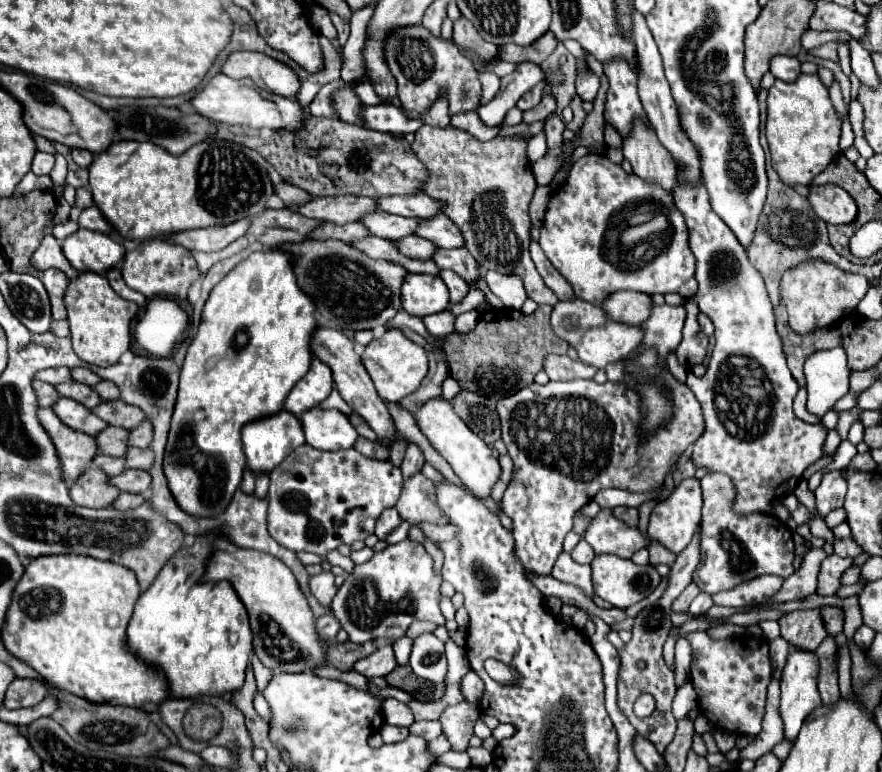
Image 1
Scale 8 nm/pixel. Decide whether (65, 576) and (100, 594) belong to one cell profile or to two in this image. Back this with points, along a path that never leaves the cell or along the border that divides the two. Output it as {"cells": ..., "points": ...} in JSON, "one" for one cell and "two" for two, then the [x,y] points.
{"cells":"one","points":[[83,582]]}

